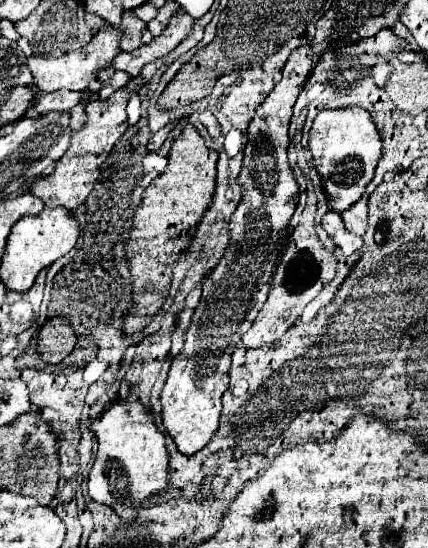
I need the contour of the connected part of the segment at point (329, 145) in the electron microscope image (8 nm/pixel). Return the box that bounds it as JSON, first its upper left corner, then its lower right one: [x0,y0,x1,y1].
[310,107,382,211]

